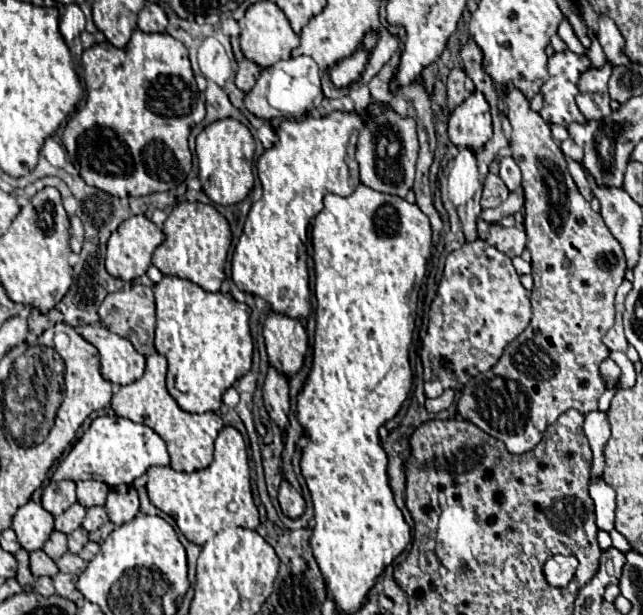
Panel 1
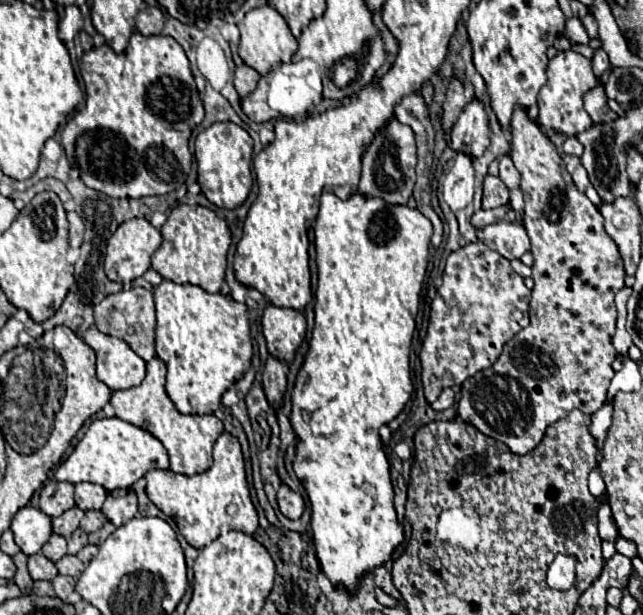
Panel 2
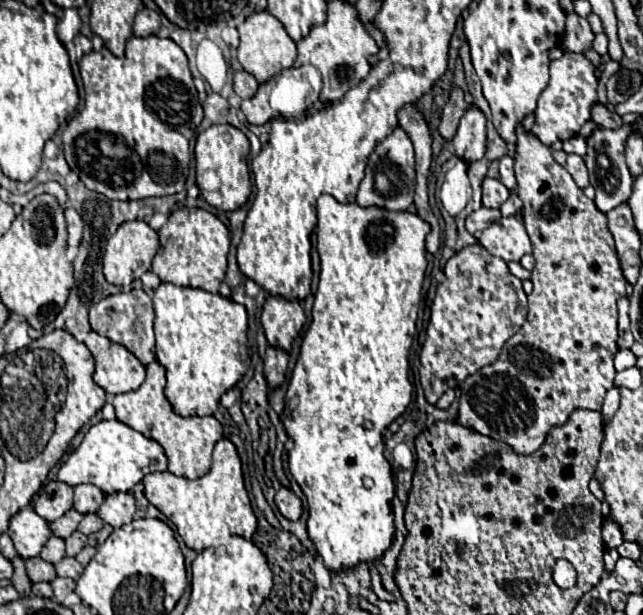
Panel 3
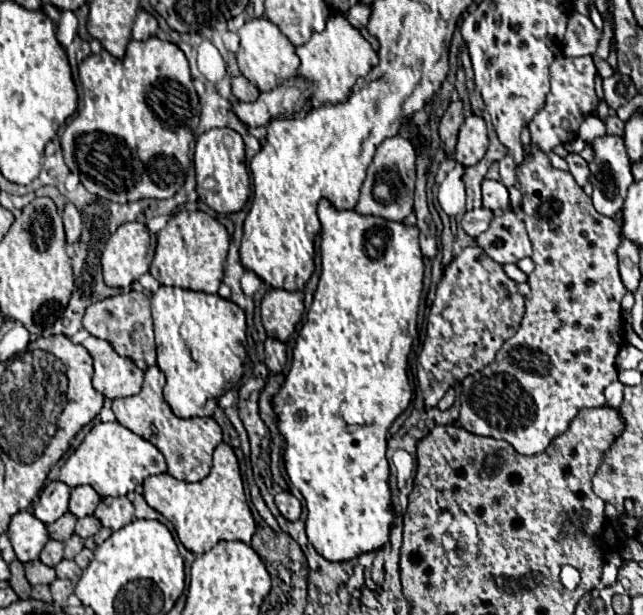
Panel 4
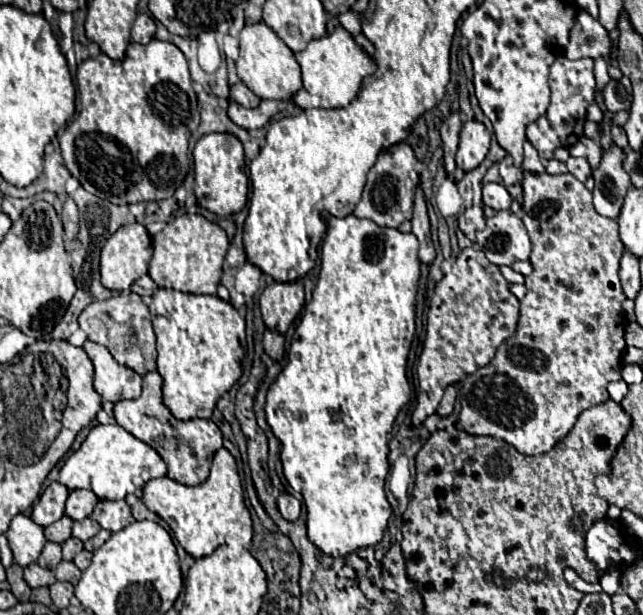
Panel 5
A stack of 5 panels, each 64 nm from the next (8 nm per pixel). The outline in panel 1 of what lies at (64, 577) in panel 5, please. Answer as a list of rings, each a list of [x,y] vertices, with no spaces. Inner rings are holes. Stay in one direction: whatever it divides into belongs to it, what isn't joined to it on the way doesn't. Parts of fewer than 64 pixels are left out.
[[[70,552],[64,554],[56,564],[58,564],[60,572],[74,574],[74,576],[78,576],[78,574],[82,574],[86,570],[86,562],[78,554],[70,554]]]

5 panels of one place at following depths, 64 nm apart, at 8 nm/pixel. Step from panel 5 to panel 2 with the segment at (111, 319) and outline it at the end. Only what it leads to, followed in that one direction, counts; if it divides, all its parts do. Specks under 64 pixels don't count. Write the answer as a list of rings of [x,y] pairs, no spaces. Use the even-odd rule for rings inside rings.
[[[130,288],[118,294],[108,294],[100,304],[94,306],[94,324],[104,334],[110,334],[122,342],[126,342],[142,360],[150,362],[156,356],[154,350],[154,300],[152,294],[144,288]]]

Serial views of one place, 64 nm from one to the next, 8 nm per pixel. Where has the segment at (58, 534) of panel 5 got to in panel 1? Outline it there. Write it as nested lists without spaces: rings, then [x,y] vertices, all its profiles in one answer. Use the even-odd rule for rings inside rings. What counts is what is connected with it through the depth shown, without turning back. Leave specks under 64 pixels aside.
[[[72,504],[66,512],[62,512],[60,516],[54,518],[54,528],[62,534],[70,534],[82,524],[84,514],[86,514],[86,508],[82,508],[80,504]]]

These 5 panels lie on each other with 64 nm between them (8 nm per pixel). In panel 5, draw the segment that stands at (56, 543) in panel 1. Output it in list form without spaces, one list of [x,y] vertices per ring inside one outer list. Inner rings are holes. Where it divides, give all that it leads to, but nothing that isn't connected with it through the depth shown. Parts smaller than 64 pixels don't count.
[[[46,542],[40,558],[38,558],[38,564],[42,568],[48,568],[48,570],[54,570],[58,566],[58,562],[62,560],[62,550],[60,550],[60,544],[54,544],[54,542]]]

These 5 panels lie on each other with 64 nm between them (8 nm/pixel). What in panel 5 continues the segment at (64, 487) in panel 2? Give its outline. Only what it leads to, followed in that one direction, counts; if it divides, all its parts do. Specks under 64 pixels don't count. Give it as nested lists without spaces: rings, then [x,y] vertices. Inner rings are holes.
[[[52,482],[38,498],[32,508],[32,520],[40,526],[50,526],[64,516],[64,502],[68,496],[68,488],[60,482]]]

